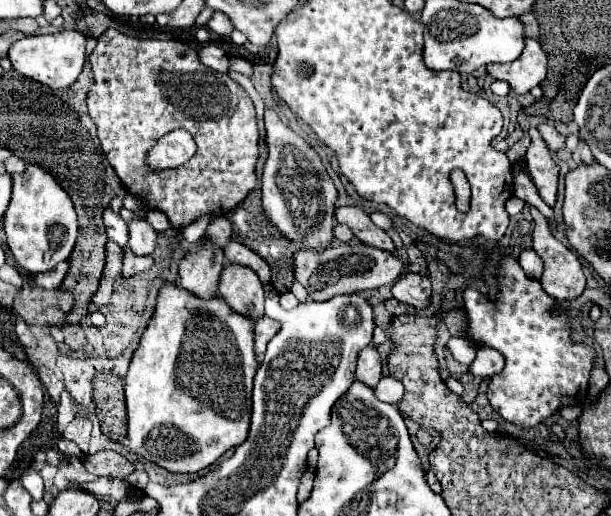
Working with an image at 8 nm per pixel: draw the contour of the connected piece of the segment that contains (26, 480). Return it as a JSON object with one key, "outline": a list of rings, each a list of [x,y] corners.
{"outline":[[[26,469],[22,475],[20,475],[20,483],[24,485],[24,489],[34,497],[34,499],[42,499],[42,493],[44,493],[44,481],[42,481],[42,475],[34,469]]]}

